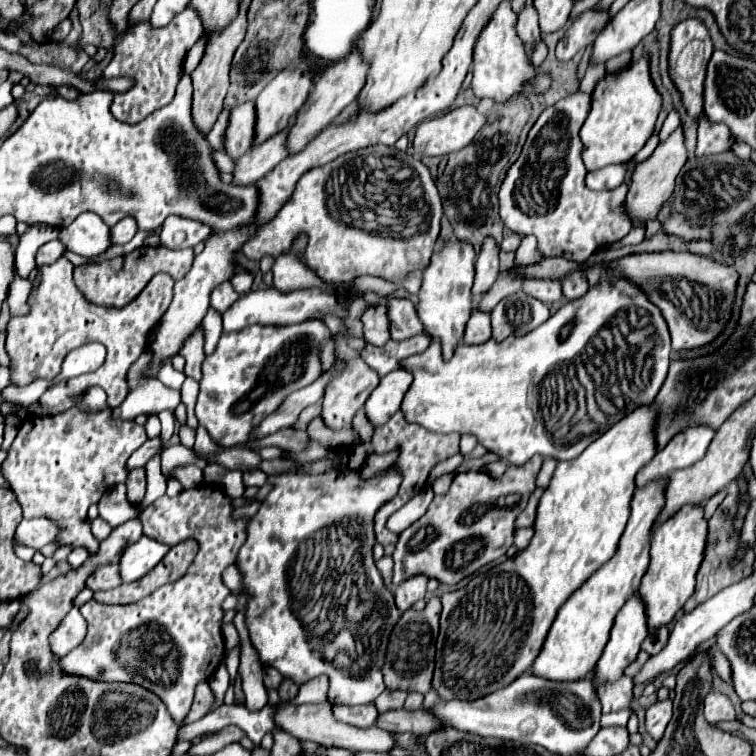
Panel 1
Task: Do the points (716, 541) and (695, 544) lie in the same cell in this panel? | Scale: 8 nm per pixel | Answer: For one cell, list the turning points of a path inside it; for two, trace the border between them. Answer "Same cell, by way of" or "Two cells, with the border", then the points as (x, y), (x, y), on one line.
Two cells, with the border (681, 611), (689, 597), (694, 593), (696, 576), (702, 565), (704, 554), (706, 554), (708, 521)

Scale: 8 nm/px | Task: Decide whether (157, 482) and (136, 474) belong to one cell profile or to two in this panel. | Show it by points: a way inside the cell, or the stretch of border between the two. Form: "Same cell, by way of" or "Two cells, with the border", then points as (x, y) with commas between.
Two cells, with the border (139, 506), (143, 502), (146, 493), (147, 480), (145, 468)

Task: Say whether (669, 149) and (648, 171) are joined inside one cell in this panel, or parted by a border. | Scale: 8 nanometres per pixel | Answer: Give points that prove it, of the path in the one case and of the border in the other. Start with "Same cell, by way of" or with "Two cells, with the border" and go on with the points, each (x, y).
Same cell, by way of (657, 161)

